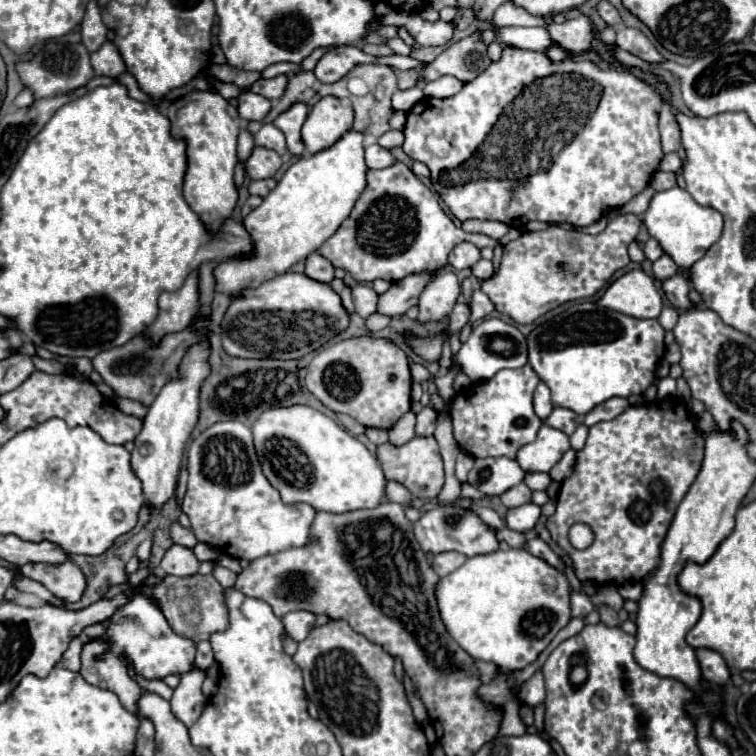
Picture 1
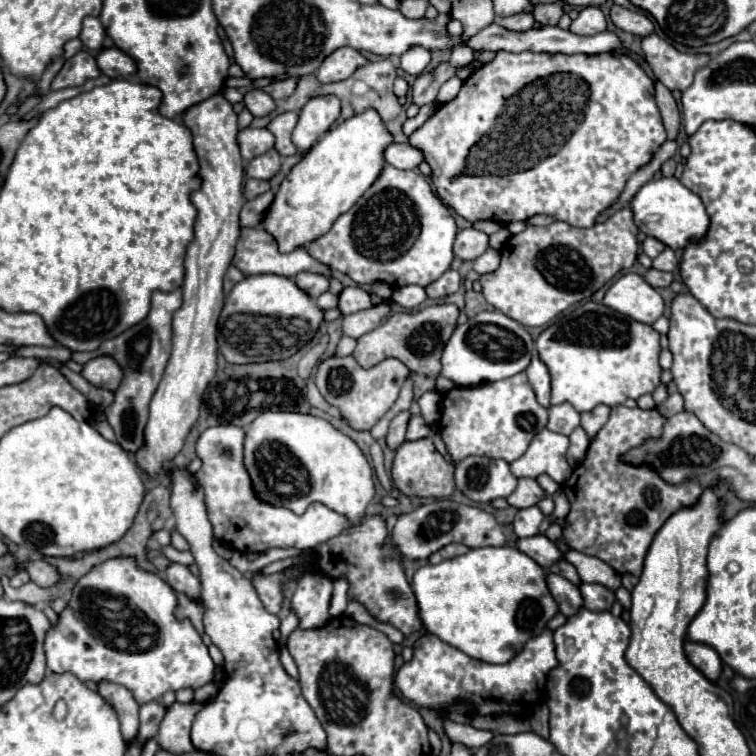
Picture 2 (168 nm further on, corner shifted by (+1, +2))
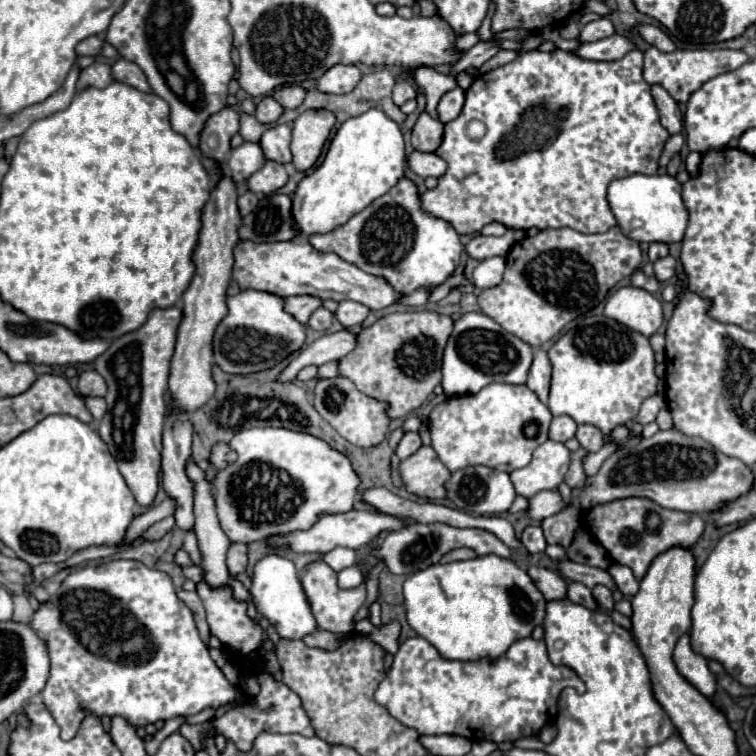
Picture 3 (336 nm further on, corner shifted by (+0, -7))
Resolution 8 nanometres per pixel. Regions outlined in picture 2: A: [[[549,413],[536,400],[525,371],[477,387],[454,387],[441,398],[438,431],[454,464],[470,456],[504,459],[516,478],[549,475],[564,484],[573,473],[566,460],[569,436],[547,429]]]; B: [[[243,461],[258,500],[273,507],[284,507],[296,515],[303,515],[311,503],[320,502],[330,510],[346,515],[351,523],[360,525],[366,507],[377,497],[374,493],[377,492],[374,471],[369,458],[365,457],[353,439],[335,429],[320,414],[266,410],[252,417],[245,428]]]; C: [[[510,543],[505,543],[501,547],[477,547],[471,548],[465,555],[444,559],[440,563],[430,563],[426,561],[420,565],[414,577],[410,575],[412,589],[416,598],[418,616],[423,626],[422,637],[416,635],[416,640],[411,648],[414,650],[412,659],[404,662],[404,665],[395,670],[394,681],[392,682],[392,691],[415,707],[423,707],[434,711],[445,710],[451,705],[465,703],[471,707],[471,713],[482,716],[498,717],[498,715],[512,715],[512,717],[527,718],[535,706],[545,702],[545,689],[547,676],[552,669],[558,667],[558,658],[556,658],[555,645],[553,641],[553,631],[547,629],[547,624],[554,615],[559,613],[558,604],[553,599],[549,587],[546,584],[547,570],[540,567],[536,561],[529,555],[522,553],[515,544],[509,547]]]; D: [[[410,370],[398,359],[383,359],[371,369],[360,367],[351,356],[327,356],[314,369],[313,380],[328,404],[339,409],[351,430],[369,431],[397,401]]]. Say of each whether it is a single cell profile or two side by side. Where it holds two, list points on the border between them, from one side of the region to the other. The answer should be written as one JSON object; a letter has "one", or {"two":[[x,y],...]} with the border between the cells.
{"A":{"two":[[546,428],[544,427],[530,441],[524,452],[509,464]]},"B":"one","C":{"two":[[546,628],[530,638],[503,663],[473,658],[435,634],[424,632]]},"D":"one"}

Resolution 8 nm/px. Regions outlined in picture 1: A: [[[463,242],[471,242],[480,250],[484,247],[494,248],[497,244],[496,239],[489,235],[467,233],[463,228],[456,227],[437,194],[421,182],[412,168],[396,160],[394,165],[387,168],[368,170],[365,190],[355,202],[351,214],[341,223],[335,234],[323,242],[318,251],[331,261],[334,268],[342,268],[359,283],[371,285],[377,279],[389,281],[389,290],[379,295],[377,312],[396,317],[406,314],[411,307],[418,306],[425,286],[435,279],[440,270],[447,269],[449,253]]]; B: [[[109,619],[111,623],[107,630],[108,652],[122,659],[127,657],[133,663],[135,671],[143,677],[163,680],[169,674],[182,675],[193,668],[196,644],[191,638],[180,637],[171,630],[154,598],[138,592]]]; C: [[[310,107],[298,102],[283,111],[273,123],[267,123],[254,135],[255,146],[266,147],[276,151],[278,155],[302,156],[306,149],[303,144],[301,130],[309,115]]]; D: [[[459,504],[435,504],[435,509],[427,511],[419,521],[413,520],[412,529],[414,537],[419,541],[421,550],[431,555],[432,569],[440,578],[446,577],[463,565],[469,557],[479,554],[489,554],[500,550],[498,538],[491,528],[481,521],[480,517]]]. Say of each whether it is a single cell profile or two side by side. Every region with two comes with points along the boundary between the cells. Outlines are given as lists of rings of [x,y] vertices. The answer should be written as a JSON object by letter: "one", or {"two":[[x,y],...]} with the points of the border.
{"A":{"two":[[439,270],[412,272],[391,284]]},"B":"one","C":{"two":[[273,122],[283,133],[288,154]]},"D":{"two":[[431,555],[438,552],[455,550],[467,557]]}}

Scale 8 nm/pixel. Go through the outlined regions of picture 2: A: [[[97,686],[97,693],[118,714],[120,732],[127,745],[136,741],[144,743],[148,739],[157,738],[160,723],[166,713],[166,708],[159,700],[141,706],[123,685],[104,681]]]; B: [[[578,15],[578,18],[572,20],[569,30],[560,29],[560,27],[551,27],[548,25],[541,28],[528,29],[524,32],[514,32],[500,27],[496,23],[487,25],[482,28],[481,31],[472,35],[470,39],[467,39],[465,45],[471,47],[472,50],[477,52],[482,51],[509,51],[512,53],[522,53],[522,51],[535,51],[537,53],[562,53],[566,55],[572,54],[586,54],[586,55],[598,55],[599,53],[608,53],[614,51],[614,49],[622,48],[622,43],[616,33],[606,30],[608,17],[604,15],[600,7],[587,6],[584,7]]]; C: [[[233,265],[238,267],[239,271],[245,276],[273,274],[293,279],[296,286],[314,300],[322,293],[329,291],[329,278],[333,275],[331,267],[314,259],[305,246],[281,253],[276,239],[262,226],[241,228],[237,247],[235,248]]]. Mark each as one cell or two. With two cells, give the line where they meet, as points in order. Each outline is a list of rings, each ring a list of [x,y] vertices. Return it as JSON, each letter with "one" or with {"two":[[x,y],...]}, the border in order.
{"A":{"two":[[141,706],[138,710],[137,740]]},"B":{"two":[[569,30],[580,35],[596,34],[605,30]]},"C":{"two":[[293,278],[298,272],[303,271],[323,274],[328,278]]}}

